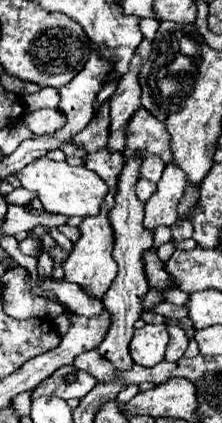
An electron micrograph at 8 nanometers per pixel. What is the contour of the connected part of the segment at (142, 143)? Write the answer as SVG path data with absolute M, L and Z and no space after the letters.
M144 107L128 123L128 145L126 145L124 157L136 155L136 151L144 151L142 157L160 155L164 157L166 163L170 163L168 133L164 131L164 123L148 115Z

